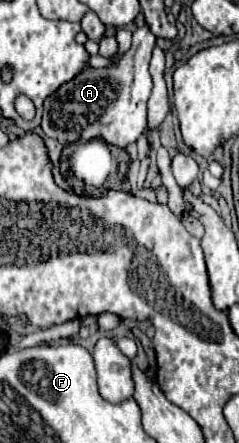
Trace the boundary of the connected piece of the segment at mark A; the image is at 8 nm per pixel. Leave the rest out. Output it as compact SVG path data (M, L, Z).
M141 26L133 32L131 48L119 56L111 68L85 68L75 78L61 84L51 96L45 98L41 122L43 132L61 144L103 138L111 146L127 148L137 142L147 126L147 100L153 90L149 74L153 46L155 36Z

